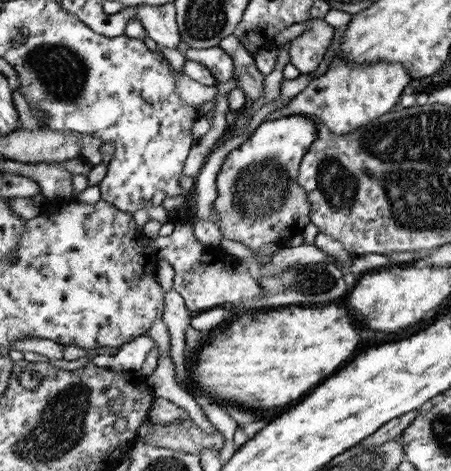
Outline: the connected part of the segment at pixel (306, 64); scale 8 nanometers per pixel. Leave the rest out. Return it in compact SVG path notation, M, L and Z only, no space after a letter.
M310 16L305 24L310 29L293 39L288 50L290 63L300 70L300 74L315 73L319 69L324 54L334 38L335 30L322 18Z

